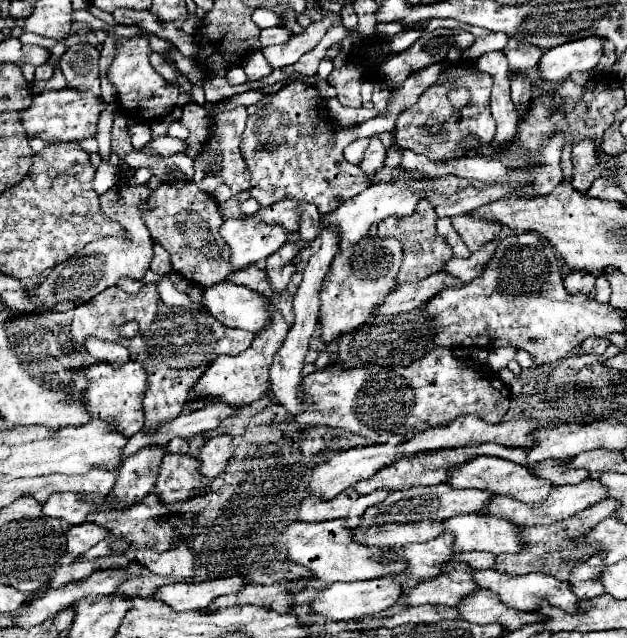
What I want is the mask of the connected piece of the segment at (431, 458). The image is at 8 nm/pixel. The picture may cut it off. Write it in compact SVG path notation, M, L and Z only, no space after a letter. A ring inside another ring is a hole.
M486 443L486 445L478 445L478 447L460 447L460 449L440 449L440 451L432 451L432 453L424 453L424 455L416 455L414 459L400 459L384 469L380 469L374 477L368 477L366 481L358 481L354 483L350 489L356 491L358 495L366 495L370 491L376 489L386 489L386 491L404 491L404 489L412 489L412 487L420 487L420 485L438 485L442 481L446 481L446 469L450 465L460 465L472 457L478 455L494 455L494 457L502 457L520 465L526 465L526 449L514 449L514 447L504 447L504 445L494 445L494 443Z

